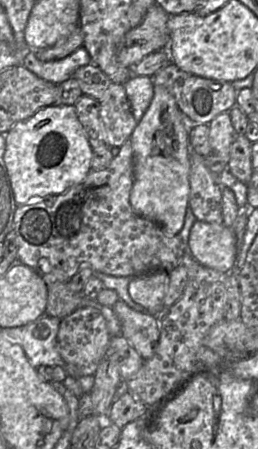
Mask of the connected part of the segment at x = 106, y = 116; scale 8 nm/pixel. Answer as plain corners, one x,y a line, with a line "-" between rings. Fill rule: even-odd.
110,83
99,101
99,117
108,147
121,147
138,124
132,114
124,86

